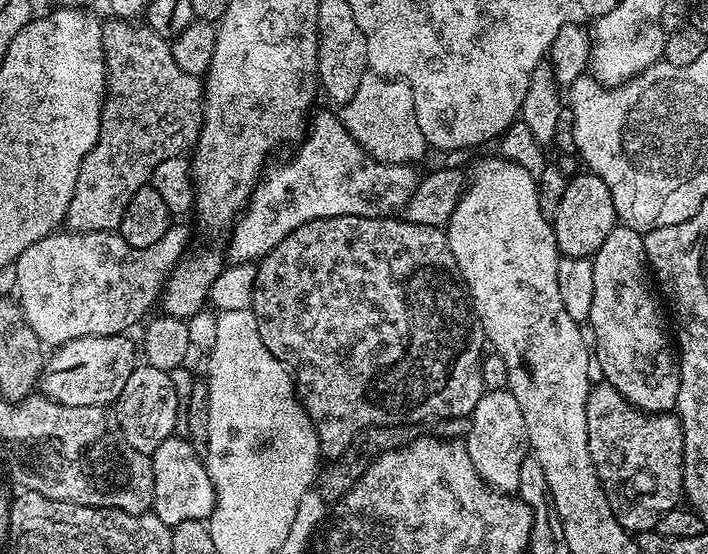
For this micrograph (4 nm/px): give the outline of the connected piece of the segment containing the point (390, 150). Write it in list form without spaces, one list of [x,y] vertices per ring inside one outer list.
[[[364,75],[358,86],[358,94],[343,105],[342,119],[344,129],[373,160],[382,160],[386,164],[412,164],[426,152],[424,135],[418,127],[414,110],[414,98],[399,83],[382,76]]]

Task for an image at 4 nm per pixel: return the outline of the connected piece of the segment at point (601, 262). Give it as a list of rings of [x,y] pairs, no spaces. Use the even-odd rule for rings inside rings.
[[[623,226],[612,228],[610,234],[606,234],[606,242],[602,242],[595,256],[591,257],[591,261],[594,266],[594,306],[590,306],[590,318],[587,323],[592,327],[594,360],[595,363],[596,360],[600,363],[600,372],[604,375],[601,377],[607,383],[614,385],[640,411],[649,414],[671,413],[678,398],[680,365],[677,353],[674,351],[674,340],[670,335],[670,324],[668,332],[664,312],[660,309],[661,297],[650,275],[643,235]]]

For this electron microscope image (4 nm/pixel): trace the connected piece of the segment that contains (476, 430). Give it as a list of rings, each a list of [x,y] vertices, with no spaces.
[[[489,389],[479,399],[470,417],[468,438],[464,440],[476,472],[489,487],[504,494],[517,493],[522,478],[524,456],[528,454],[525,418],[518,400],[508,389]]]

